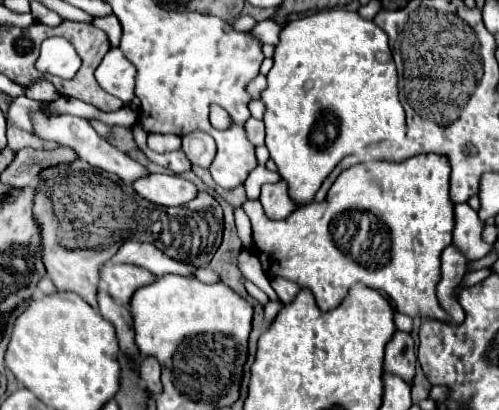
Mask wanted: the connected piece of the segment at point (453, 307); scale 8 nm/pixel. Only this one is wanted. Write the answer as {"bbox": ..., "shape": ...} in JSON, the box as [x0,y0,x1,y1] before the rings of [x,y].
{"bbox":[437,245,467,325],"shape":[[[449,245],[443,253],[441,253],[441,279],[437,283],[437,301],[441,305],[441,309],[447,313],[447,325],[459,325],[463,323],[463,309],[457,303],[457,299],[453,297],[453,289],[461,283],[463,275],[467,267],[467,259],[453,247]]]}

